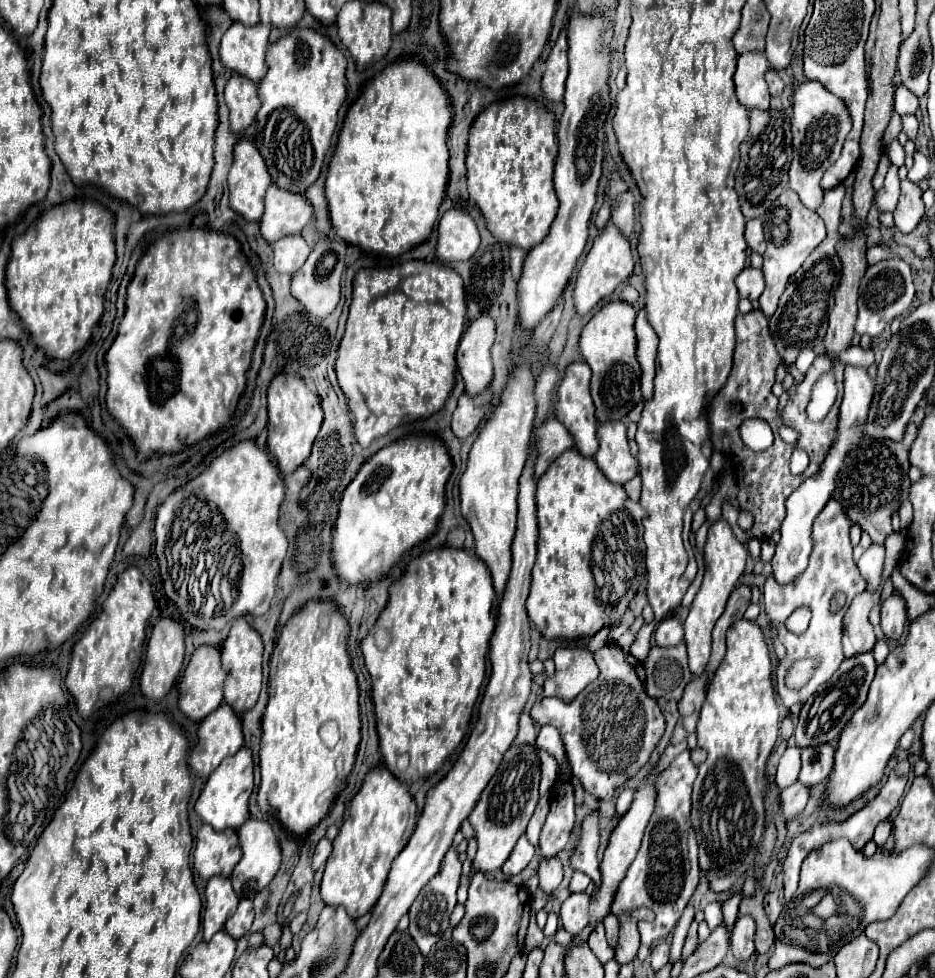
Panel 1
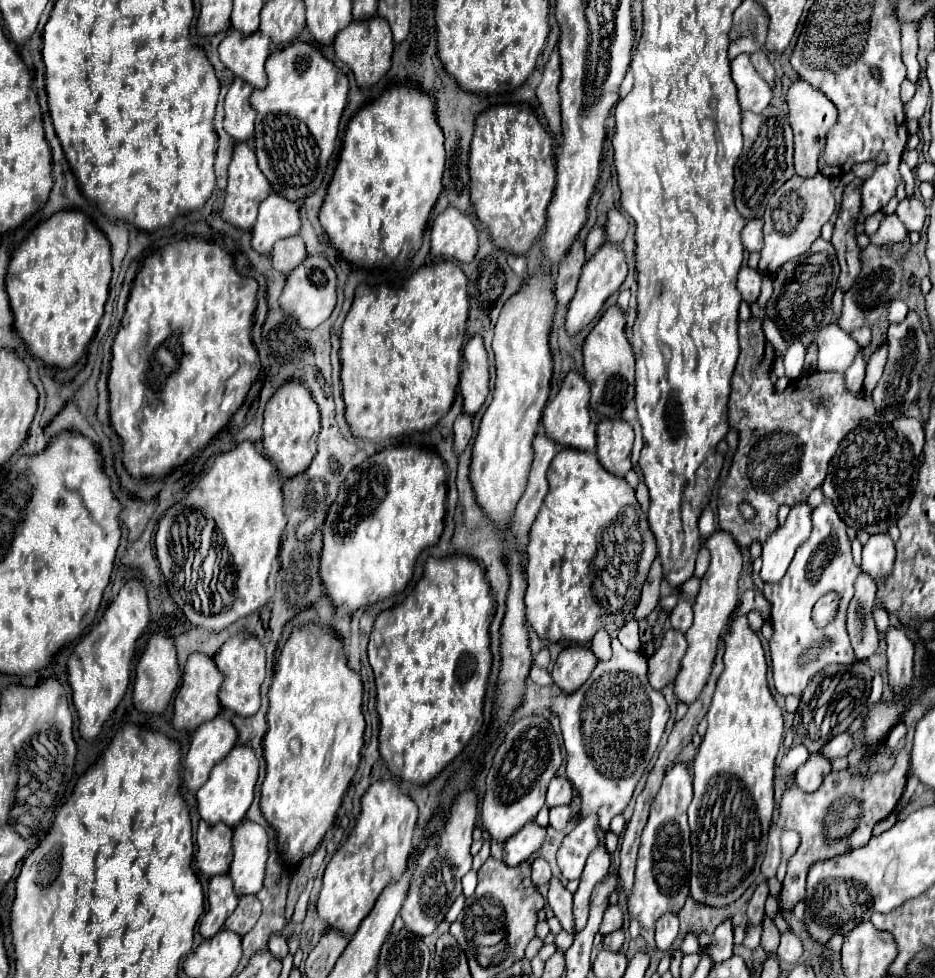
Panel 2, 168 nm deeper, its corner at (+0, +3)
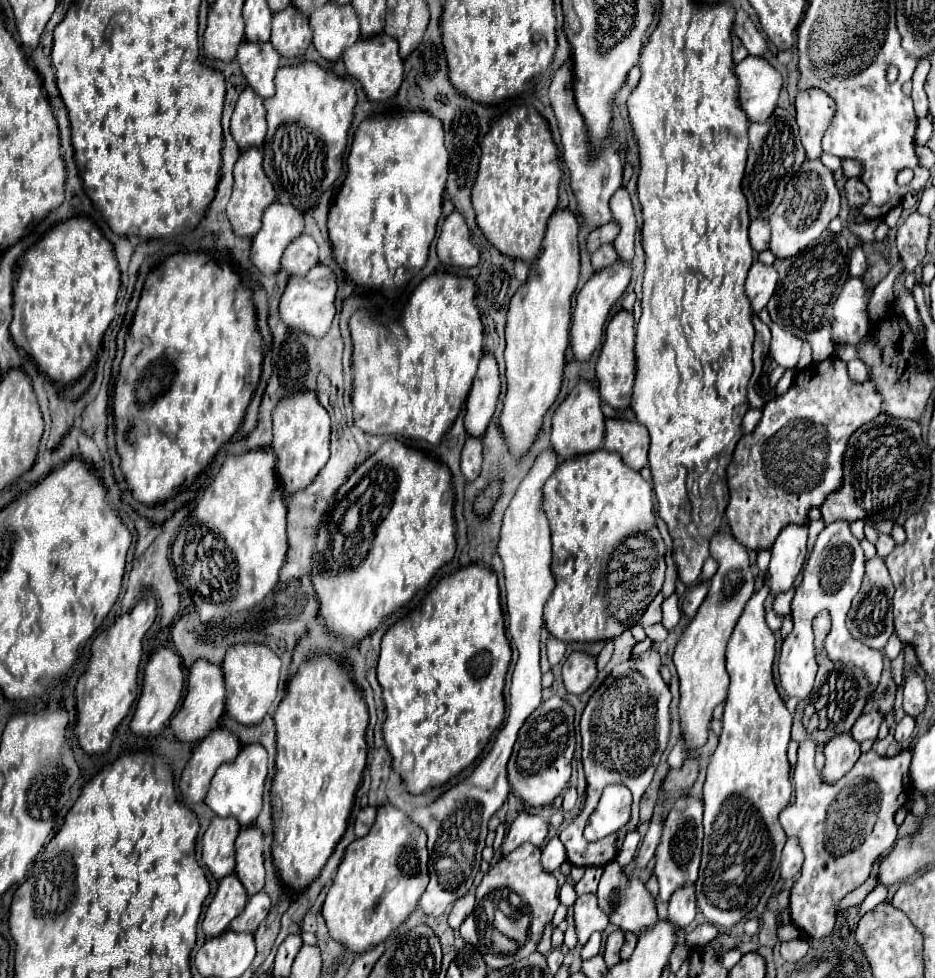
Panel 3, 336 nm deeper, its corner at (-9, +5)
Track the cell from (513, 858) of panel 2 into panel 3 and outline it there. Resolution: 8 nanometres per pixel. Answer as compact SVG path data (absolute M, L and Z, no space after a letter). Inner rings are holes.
M520 812L520 816L510 826L510 832L504 838L504 854L516 850L524 842L530 842L534 846L540 846L548 836L548 824L538 816L530 812Z

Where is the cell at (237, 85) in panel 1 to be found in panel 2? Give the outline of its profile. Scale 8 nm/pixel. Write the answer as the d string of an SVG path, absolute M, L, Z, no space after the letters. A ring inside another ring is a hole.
M235 78L235 82L231 84L225 96L223 128L235 142L245 142L253 136L253 122L255 122L257 112L253 110L249 102L251 92L253 92L251 84L243 82L241 78Z

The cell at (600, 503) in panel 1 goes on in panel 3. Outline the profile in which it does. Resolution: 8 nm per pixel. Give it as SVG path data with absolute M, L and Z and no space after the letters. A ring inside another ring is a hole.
M596 450L596 454L580 454L580 458L568 458L564 460L556 472L548 478L548 482L544 484L544 512L546 518L550 522L550 532L552 532L552 564L550 564L550 572L556 580L556 588L552 592L552 596L548 598L546 606L544 606L544 624L546 630L562 640L562 642L598 642L598 640L606 640L606 638L614 638L620 636L626 628L632 628L634 624L640 622L644 610L648 608L648 604L654 600L654 596L660 592L662 582L664 582L664 572L666 572L666 564L664 564L664 540L658 532L658 526L654 522L654 514L652 514L652 484L646 482L640 472L628 468L622 458L616 452L608 452L608 450Z

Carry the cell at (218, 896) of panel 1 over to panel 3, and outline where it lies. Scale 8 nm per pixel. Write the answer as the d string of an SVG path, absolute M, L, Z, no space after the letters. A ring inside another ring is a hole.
M230 874L226 878L220 880L218 892L212 898L204 922L202 922L202 930L208 938L212 936L220 936L224 930L228 930L230 922L244 910L248 902L248 894L242 886L242 882L236 878L236 874Z

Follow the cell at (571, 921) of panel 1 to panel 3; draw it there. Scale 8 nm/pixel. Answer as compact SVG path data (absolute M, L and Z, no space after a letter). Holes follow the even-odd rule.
M584 894L574 904L576 914L576 930L580 944L586 944L592 932L602 932L608 926L608 916L600 910L596 894Z

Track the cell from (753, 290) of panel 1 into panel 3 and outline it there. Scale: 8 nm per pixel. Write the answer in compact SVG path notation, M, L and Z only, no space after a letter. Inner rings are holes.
M754 262L748 278L746 278L746 294L752 302L752 310L760 312L766 308L770 296L774 294L778 282L778 272L772 266L764 266L762 262Z

